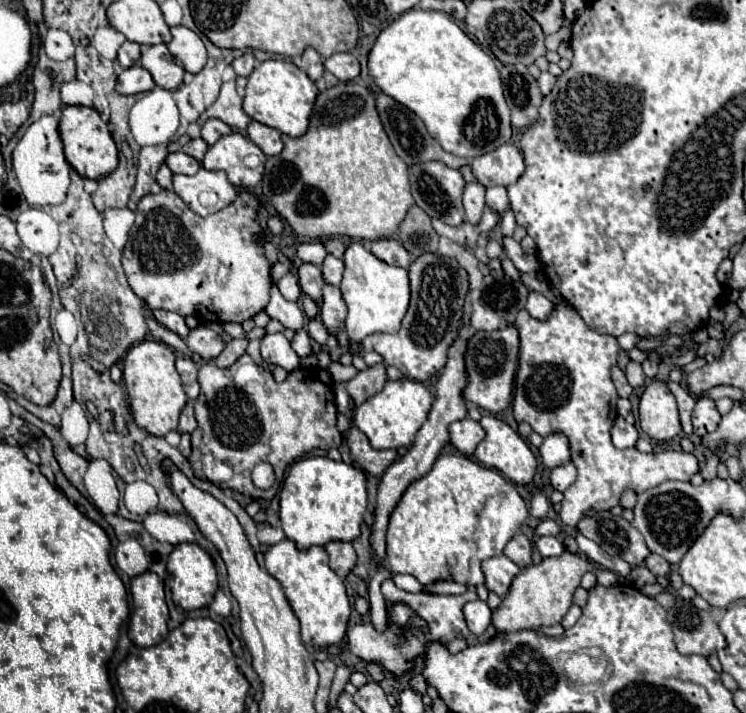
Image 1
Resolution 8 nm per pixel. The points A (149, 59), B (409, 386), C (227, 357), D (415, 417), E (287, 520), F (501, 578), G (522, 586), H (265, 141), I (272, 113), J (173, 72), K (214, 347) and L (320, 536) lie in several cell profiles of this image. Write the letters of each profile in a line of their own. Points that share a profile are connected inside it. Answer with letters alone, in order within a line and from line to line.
A J
B D
C
E L
F
G
H
I
K

